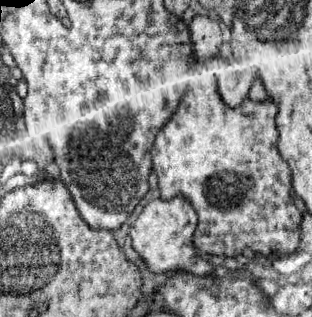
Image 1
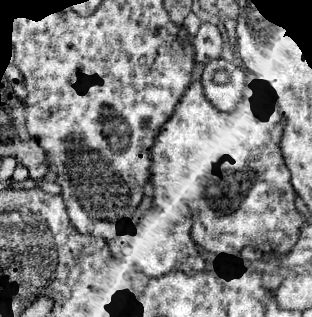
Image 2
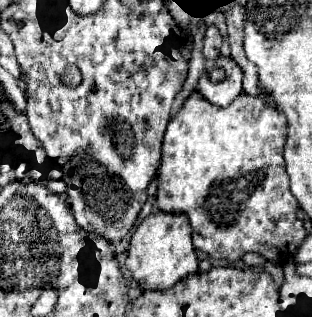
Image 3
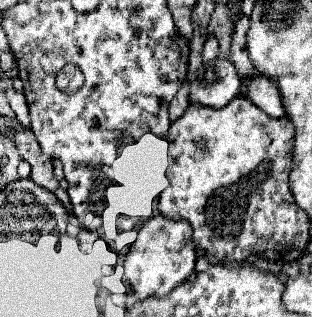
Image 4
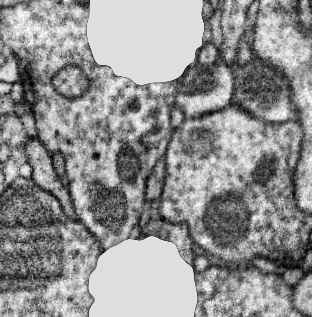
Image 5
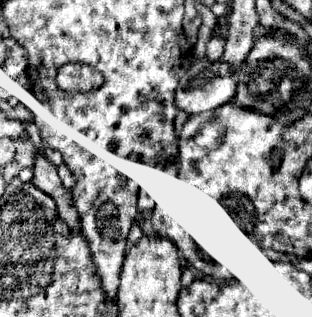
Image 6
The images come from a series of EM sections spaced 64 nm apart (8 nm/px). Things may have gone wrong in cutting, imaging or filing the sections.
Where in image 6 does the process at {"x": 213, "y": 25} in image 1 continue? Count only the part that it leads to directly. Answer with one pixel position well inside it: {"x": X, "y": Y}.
{"x": 215, "y": 51}

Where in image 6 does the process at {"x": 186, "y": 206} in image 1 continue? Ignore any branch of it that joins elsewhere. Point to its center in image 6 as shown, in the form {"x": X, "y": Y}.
{"x": 149, "y": 281}

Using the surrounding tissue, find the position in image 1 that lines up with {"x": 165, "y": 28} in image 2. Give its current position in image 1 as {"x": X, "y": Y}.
{"x": 162, "y": 25}

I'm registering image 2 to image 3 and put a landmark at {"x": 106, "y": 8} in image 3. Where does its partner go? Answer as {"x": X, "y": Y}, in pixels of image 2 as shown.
{"x": 104, "y": 12}

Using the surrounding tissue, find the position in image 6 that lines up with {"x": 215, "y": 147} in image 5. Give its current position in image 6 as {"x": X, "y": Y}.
{"x": 225, "y": 135}

